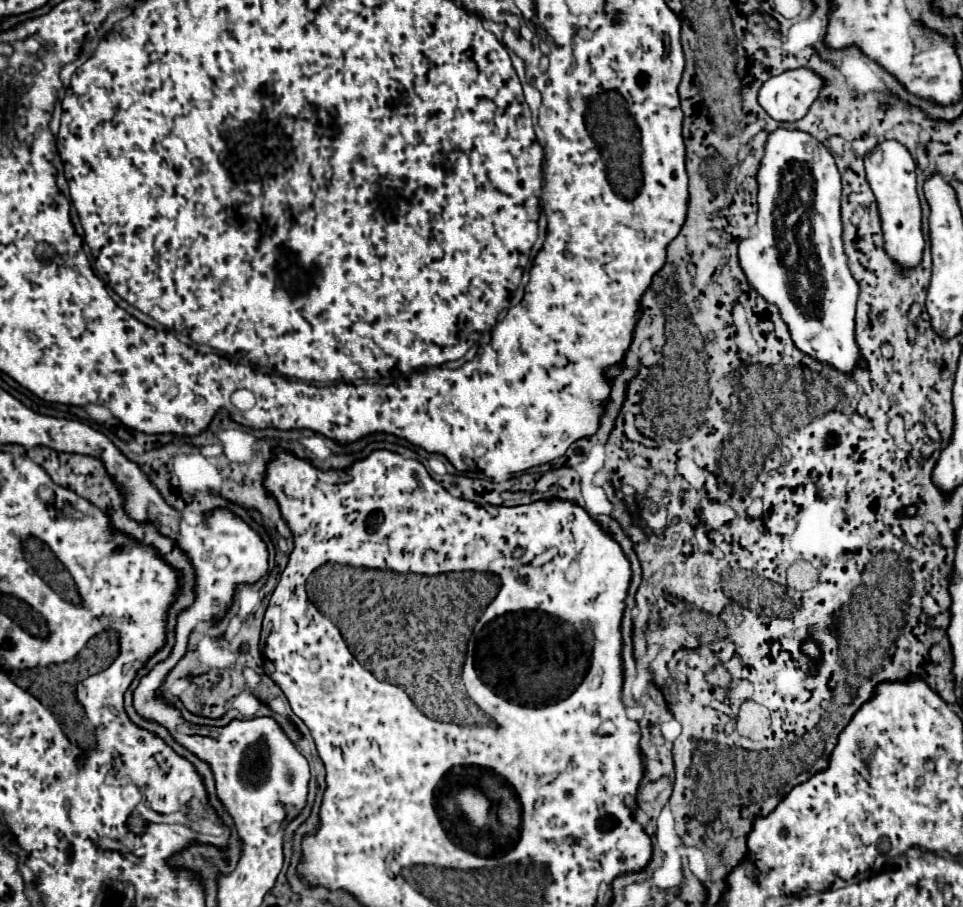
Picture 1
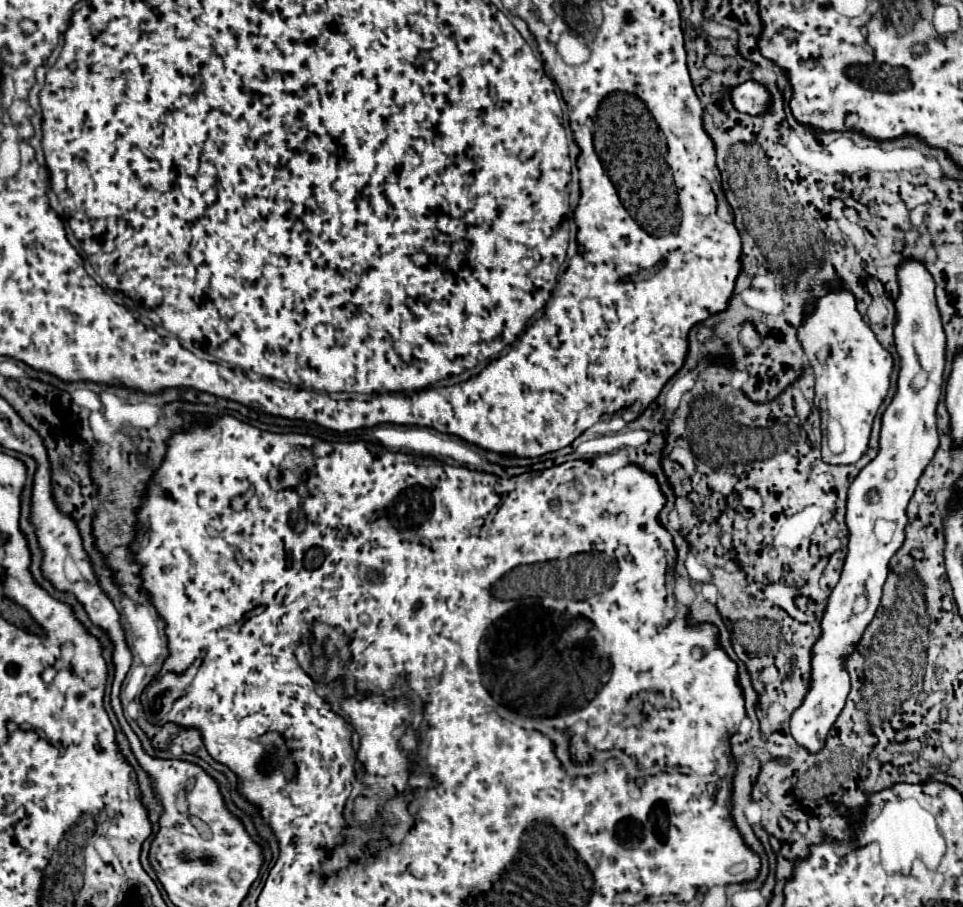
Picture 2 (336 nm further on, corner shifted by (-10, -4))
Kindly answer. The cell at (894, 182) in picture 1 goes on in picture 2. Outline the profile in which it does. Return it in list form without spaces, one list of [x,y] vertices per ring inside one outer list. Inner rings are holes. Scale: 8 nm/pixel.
[[[908,261],[898,269],[900,297],[896,301],[898,321],[894,327],[896,349],[900,355],[900,375],[898,391],[884,411],[882,431],[880,431],[880,453],[872,463],[868,463],[860,475],[854,479],[848,491],[848,511],[846,525],[850,531],[848,557],[844,563],[842,577],[834,587],[828,607],[822,619],[822,637],[812,647],[812,683],[804,703],[794,711],[790,719],[792,737],[808,751],[818,753],[826,745],[826,735],[830,725],[834,725],[838,713],[842,711],[848,691],[850,677],[844,671],[844,657],[854,651],[864,629],[872,621],[880,597],[882,585],[888,575],[888,561],[904,543],[906,527],[906,505],[918,485],[918,479],[934,451],[938,449],[936,433],[936,405],[942,393],[944,367],[946,367],[946,333],[942,327],[940,311],[934,297],[934,279],[926,273],[924,265],[918,261]],[[878,519],[896,523],[894,539],[890,543],[880,543],[874,535],[874,525]]]

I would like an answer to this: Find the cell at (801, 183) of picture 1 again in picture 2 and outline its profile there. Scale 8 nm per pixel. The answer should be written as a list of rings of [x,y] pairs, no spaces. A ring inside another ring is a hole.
[[[842,285],[818,299],[814,311],[804,319],[798,337],[816,377],[814,405],[822,415],[822,459],[830,465],[852,465],[868,451],[876,411],[890,387],[892,355],[878,343],[856,311],[854,295]]]

